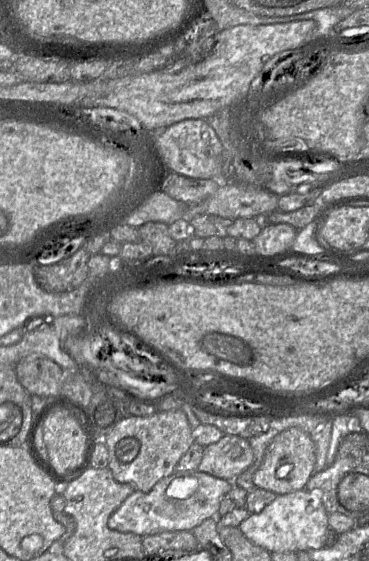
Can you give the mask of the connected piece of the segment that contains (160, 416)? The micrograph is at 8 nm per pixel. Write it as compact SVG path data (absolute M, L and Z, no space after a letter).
M182 409L157 411L152 416L129 416L120 420L103 437L114 479L130 483L135 490L149 492L162 478L172 475L175 466L194 443L192 428Z

